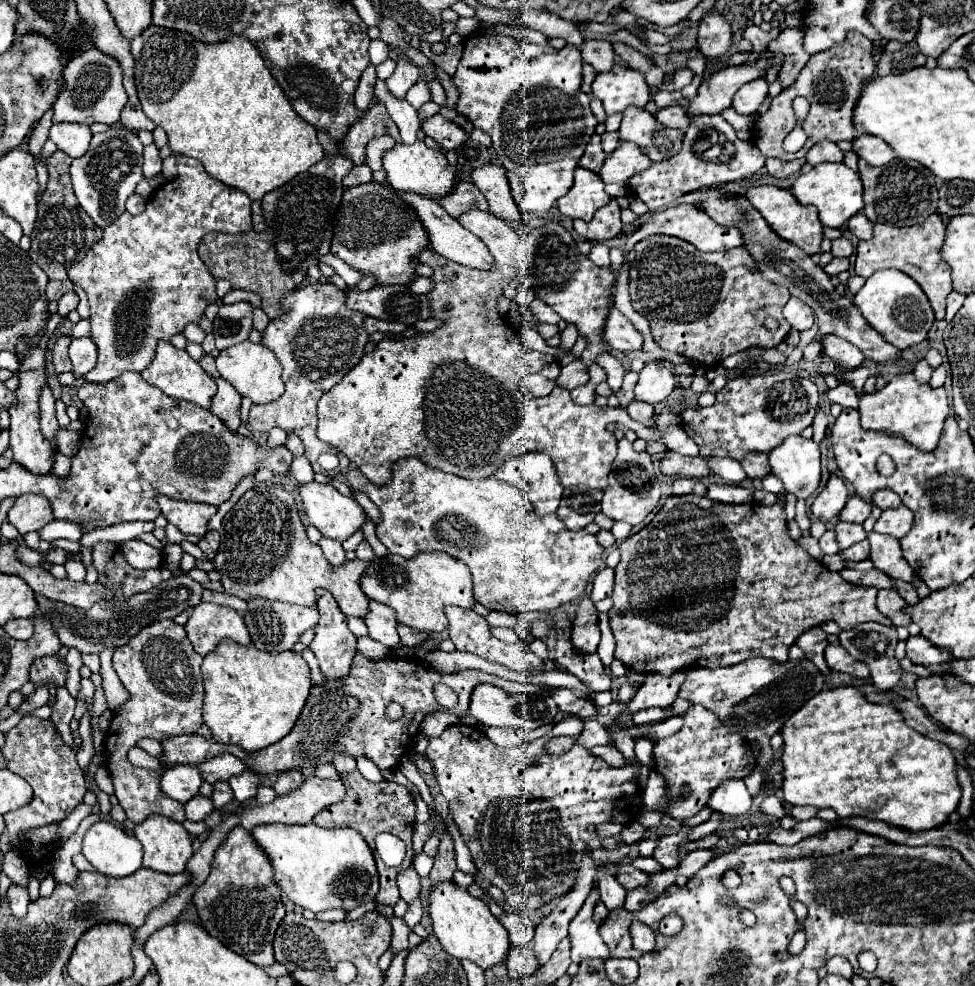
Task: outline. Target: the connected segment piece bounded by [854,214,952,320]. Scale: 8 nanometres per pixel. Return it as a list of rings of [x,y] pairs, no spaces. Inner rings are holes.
[[[932,214],[924,224],[914,224],[914,226],[900,228],[892,224],[876,224],[874,236],[868,242],[860,242],[856,248],[854,270],[862,278],[870,278],[876,270],[884,268],[896,268],[908,274],[912,280],[918,282],[918,286],[928,296],[936,320],[942,320],[946,314],[946,296],[952,292],[950,266],[940,258],[944,240],[946,240],[946,224],[936,214]]]

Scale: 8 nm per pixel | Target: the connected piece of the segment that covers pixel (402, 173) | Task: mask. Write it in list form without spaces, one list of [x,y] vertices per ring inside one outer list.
[[[420,140],[414,142],[412,146],[396,144],[392,150],[388,150],[384,154],[384,170],[388,172],[388,184],[400,192],[414,192],[426,198],[442,198],[454,192],[454,180],[456,180],[454,166],[446,160],[444,152],[432,150]]]

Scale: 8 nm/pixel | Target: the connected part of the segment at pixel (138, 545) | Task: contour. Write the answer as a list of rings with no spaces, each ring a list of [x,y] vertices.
[[[128,540],[126,544],[122,544],[122,552],[126,562],[132,568],[156,568],[162,564],[162,552],[142,540]]]

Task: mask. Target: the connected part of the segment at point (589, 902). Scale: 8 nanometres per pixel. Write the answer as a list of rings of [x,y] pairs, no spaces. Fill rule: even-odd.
[[[594,888],[570,924],[570,932],[568,932],[570,954],[572,954],[572,962],[576,964],[584,958],[602,958],[602,960],[610,958],[608,946],[598,934],[600,926],[592,920],[592,910],[598,900],[600,900],[600,892]]]

